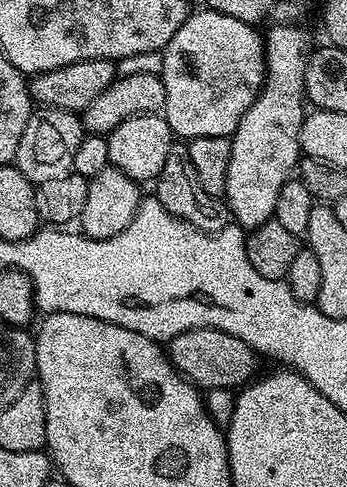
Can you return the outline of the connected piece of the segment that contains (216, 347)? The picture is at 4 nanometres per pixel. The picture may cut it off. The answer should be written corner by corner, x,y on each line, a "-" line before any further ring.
220,329
185,331
174,337
166,346
166,350
167,356
171,359
171,366
192,385
203,391
213,388
234,390
236,387
248,384
260,372
260,354
248,347
241,339

